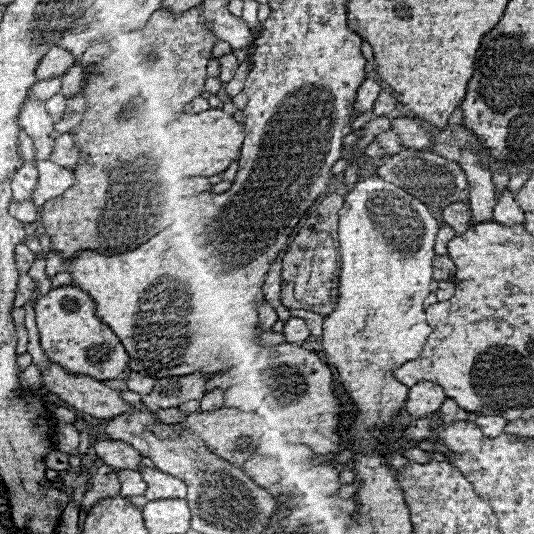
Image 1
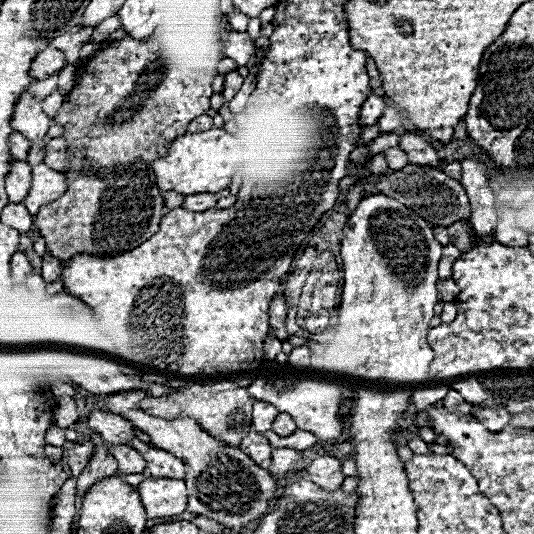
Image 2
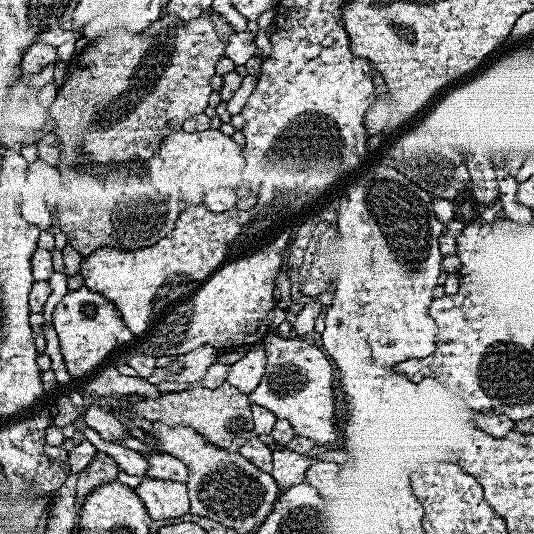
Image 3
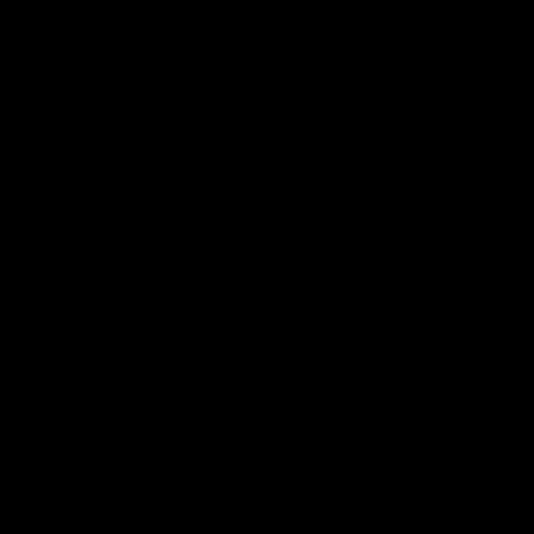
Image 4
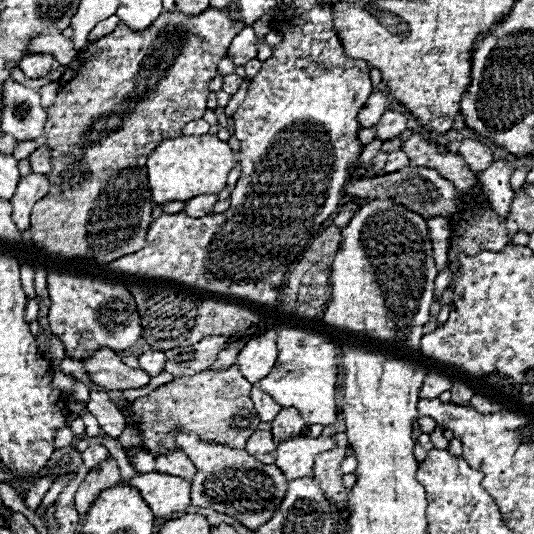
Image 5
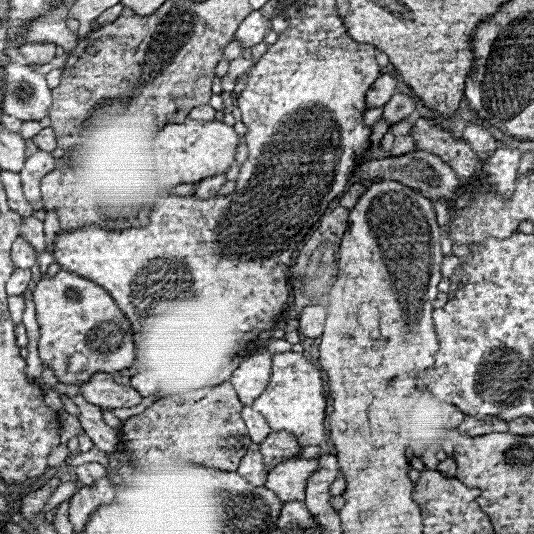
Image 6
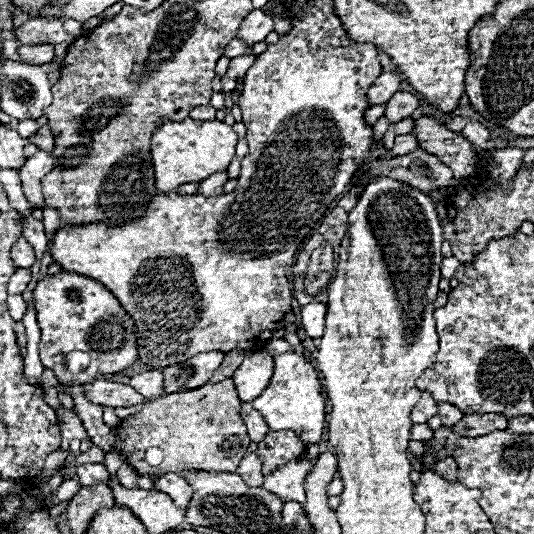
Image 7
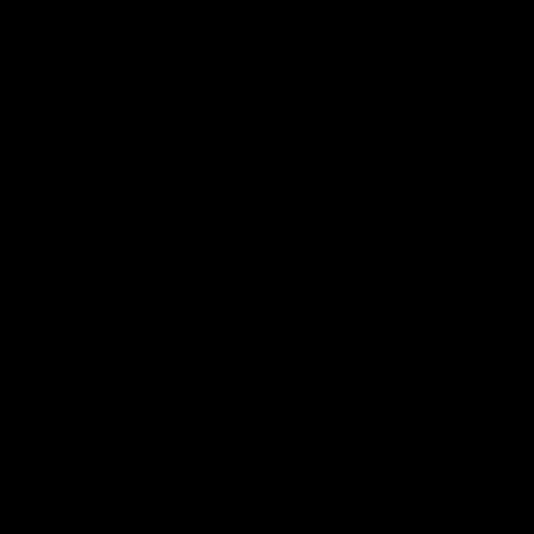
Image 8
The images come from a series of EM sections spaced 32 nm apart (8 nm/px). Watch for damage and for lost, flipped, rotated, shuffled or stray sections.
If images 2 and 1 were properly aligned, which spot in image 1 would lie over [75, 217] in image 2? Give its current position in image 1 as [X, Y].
[80, 210]

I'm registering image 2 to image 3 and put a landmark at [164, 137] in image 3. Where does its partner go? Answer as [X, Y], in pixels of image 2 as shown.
[167, 139]

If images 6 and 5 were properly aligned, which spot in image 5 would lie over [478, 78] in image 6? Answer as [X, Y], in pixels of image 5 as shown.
[474, 89]

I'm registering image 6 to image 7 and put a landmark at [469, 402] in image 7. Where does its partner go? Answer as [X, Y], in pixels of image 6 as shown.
[469, 402]

